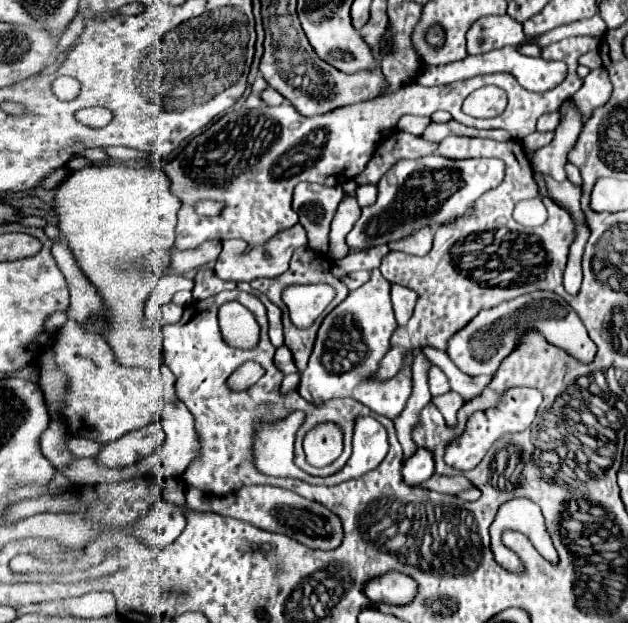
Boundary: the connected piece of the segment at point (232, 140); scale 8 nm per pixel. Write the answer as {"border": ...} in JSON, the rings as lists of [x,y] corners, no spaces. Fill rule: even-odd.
{"border":[[[570,37],[560,43],[552,43],[542,47],[542,57],[552,61],[564,61],[568,65],[568,77],[550,91],[544,93],[528,93],[524,91],[514,77],[508,73],[490,73],[476,75],[466,81],[456,81],[444,87],[422,87],[422,85],[404,85],[400,91],[382,95],[370,101],[362,101],[356,105],[346,105],[334,109],[332,113],[304,117],[286,101],[278,107],[262,105],[258,109],[236,107],[222,115],[212,127],[204,133],[190,139],[190,143],[172,159],[164,171],[170,179],[172,193],[182,201],[178,211],[176,225],[176,249],[192,249],[210,239],[244,239],[250,245],[264,243],[272,233],[280,229],[288,229],[298,223],[298,215],[292,211],[292,191],[298,183],[320,183],[330,185],[334,177],[334,185],[354,179],[360,175],[368,161],[372,159],[376,145],[380,141],[380,131],[384,127],[396,127],[398,119],[404,115],[432,115],[438,109],[452,113],[452,117],[468,127],[476,129],[504,129],[512,135],[512,139],[522,141],[528,133],[536,131],[536,121],[544,113],[554,113],[568,101],[580,87],[582,79],[576,73],[578,57],[586,51],[598,49],[596,37]],[[496,85],[502,87],[508,95],[506,111],[494,119],[476,119],[462,113],[462,101],[470,91]],[[212,199],[224,201],[224,209],[218,217],[200,217],[194,211],[198,201]]]}

